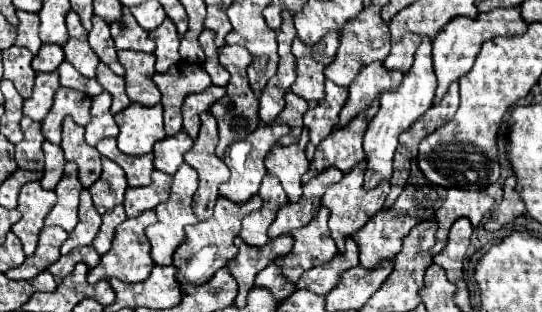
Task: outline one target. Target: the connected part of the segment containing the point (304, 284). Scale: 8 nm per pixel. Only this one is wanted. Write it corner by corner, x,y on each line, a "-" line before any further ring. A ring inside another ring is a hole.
347,238
347,244
345,244
345,254
337,254
331,262
323,264
321,268
313,268
313,270
307,270
299,284
295,284
299,290
309,290
313,294
319,294
319,296
327,296
339,282
341,274
353,266
359,264
359,248
357,244
353,242
353,238

